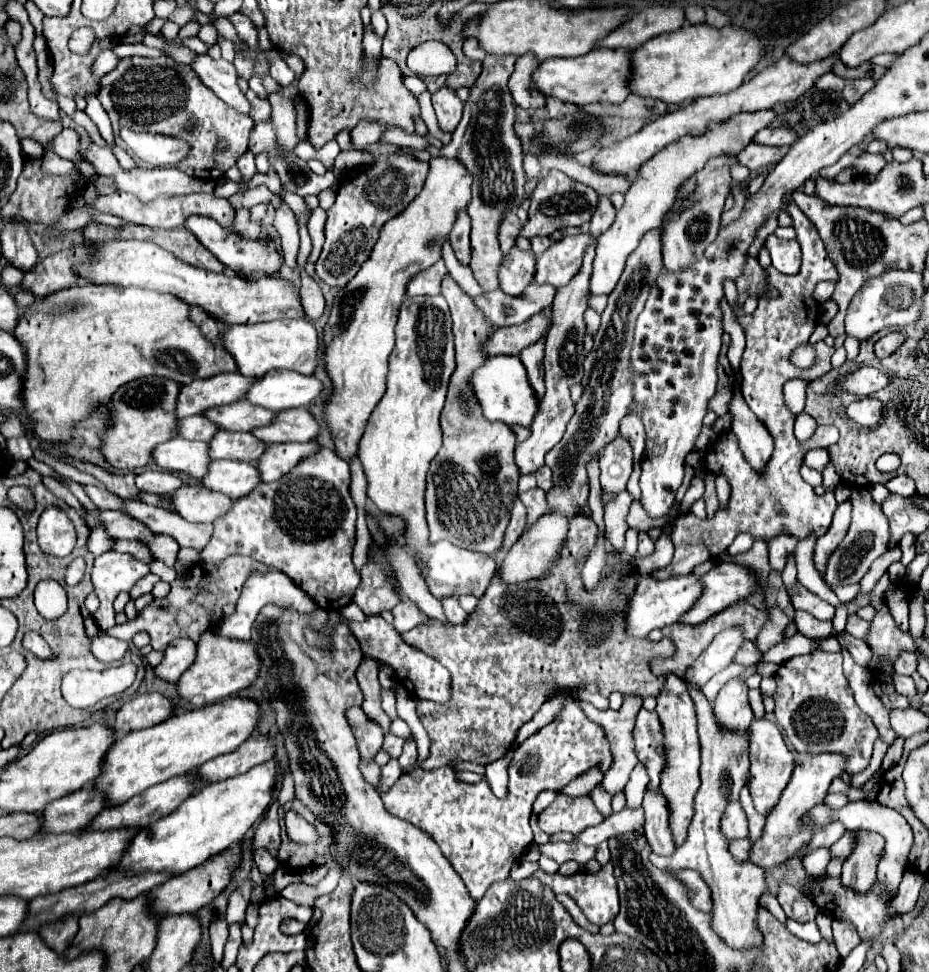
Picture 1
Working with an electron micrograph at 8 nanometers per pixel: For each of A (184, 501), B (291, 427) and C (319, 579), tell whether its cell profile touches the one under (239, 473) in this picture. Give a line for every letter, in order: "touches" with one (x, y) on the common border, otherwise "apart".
A: touches (217, 491)
B: apart
C: touches (248, 493)

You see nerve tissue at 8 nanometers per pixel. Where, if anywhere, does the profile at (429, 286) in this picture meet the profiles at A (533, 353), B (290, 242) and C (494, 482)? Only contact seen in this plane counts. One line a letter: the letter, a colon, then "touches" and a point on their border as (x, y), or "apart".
A: apart
B: apart
C: touches (440, 283)

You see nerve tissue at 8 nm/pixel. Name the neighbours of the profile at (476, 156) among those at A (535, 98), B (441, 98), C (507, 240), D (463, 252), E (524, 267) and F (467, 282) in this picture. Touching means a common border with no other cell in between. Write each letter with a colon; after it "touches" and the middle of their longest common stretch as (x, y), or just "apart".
A: touches (508, 81)
B: touches (459, 120)
C: touches (498, 231)
D: touches (469, 236)
E: touches (497, 271)
F: touches (475, 278)

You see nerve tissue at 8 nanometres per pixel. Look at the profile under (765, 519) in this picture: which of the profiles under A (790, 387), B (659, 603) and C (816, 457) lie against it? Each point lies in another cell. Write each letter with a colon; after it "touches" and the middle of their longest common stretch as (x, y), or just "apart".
A: touches (783, 396)
B: touches (670, 577)
C: touches (811, 449)

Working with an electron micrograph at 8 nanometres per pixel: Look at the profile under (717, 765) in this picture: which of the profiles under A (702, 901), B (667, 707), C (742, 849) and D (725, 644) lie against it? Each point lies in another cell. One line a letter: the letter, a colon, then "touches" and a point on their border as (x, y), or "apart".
A: touches (703, 879)
B: touches (699, 766)
C: touches (733, 854)
D: touches (693, 684)

